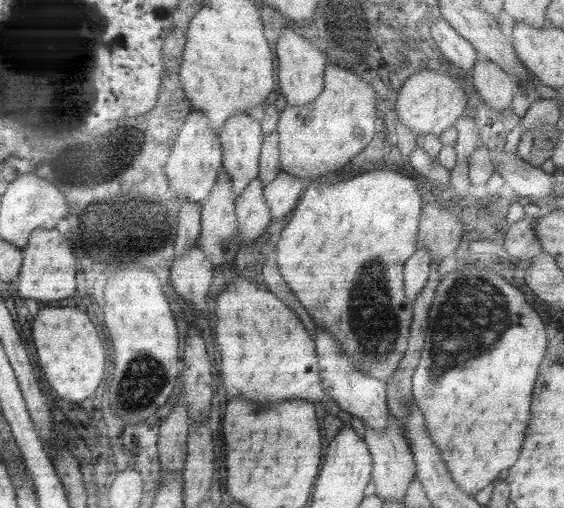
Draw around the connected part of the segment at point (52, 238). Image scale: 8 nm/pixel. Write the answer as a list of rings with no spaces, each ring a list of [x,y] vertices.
[[[35,229],[29,234],[27,244],[21,250],[23,264],[17,278],[19,298],[31,298],[39,302],[53,302],[73,296],[75,292],[75,270],[77,262],[69,248],[69,242],[55,230]]]

